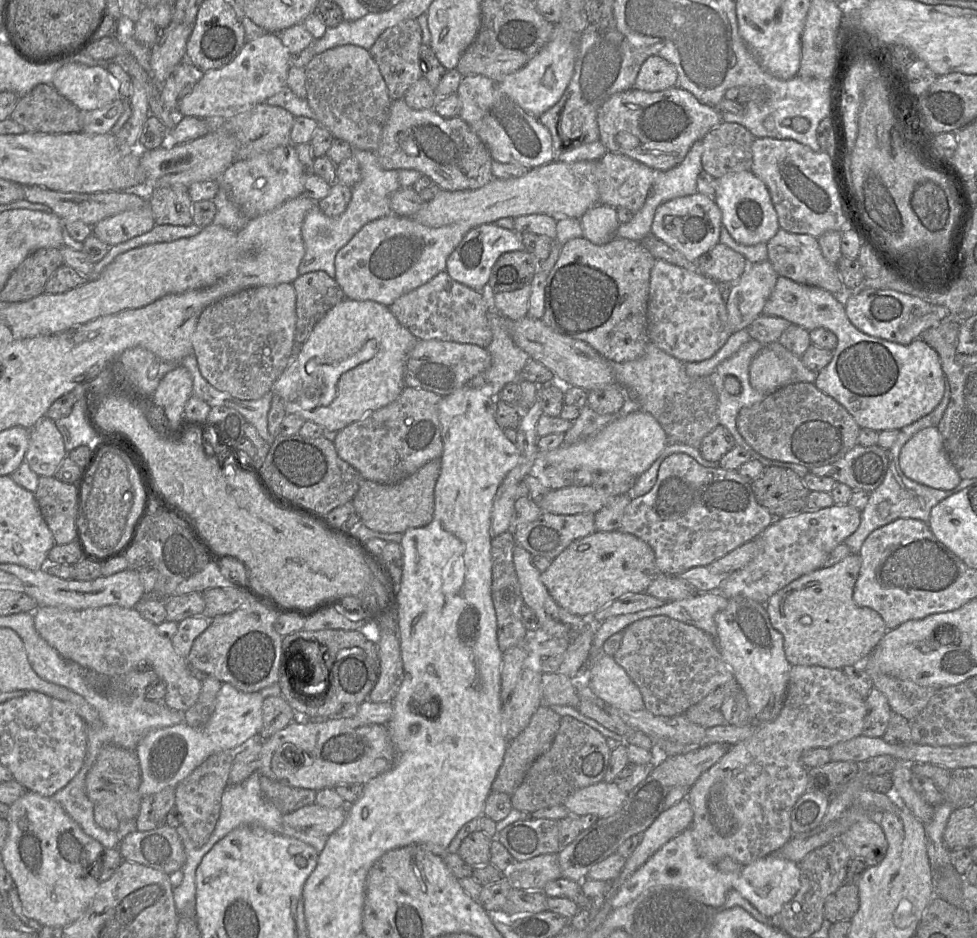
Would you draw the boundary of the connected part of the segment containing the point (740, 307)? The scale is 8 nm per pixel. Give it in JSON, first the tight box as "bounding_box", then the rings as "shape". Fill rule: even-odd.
{"bounding_box":[727,261,778,332],"shape":[[[769,261],[750,264],[745,273],[730,286],[727,312],[731,332],[748,328],[761,314],[778,275]]]}

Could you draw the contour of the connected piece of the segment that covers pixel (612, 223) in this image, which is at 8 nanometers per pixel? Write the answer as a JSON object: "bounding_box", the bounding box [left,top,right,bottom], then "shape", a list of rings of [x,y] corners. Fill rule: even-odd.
{"bounding_box":[580,204,620,245],"shape":[[[598,204],[580,218],[582,236],[596,245],[610,242],[616,236],[620,225],[617,209]]]}

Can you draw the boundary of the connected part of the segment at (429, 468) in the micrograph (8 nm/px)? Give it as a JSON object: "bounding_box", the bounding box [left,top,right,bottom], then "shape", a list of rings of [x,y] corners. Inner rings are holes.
{"bounding_box":[351,459,441,533],"shape":[[[433,459],[418,469],[415,473],[395,484],[382,484],[370,480],[362,480],[361,485],[351,503],[354,513],[369,529],[382,533],[404,533],[410,528],[428,525],[433,520],[434,488],[441,470],[441,459]]]}

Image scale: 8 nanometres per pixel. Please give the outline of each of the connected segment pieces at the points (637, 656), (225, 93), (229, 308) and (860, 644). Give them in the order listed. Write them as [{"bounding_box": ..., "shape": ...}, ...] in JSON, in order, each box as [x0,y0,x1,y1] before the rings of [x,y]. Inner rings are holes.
[{"bounding_box":[613,616,734,716],"shape":[[[667,616],[644,618],[630,624],[624,630],[620,648],[613,657],[639,688],[645,708],[658,716],[681,715],[719,686],[734,679],[732,670],[723,660],[712,636]]]},{"bounding_box":[179,33,290,118],"shape":[[[279,33],[264,35],[246,42],[236,57],[227,65],[200,74],[190,94],[179,103],[179,117],[223,117],[231,118],[247,111],[287,86],[290,52],[283,45]]]},{"bounding_box":[192,283,296,400],"shape":[[[291,283],[258,286],[227,296],[204,309],[192,345],[202,376],[216,389],[241,400],[257,400],[270,393],[273,384],[290,363],[296,324],[296,295]]]},{"bounding_box":[765,554,888,669],"shape":[[[849,554],[832,566],[797,578],[765,603],[772,626],[783,636],[785,657],[791,665],[842,669],[863,663],[888,631],[875,610],[858,606],[853,600],[860,568],[860,555]]]}]

